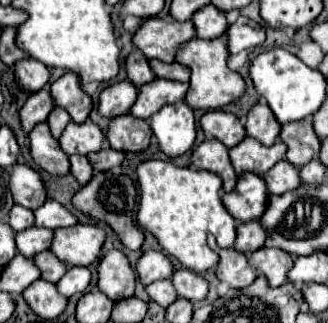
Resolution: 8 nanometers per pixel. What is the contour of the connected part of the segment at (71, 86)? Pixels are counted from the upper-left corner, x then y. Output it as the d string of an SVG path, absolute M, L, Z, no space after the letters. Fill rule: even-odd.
M73 72L63 74L59 80L51 84L51 98L55 106L67 110L71 120L77 124L85 122L93 108L91 98L85 94L85 90L79 84L79 78Z

